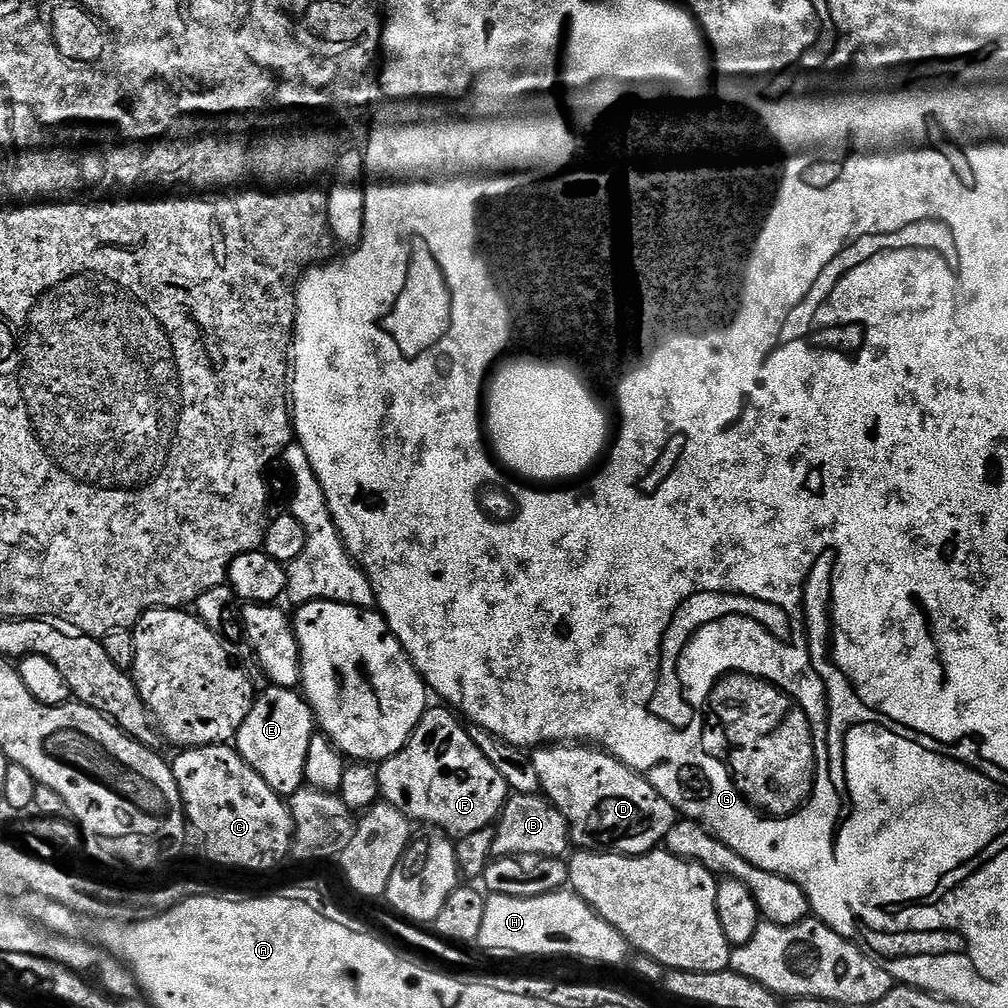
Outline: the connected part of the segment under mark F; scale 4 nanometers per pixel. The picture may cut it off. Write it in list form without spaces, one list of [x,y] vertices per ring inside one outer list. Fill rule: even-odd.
[[[429,707],[406,746],[379,765],[380,794],[383,803],[402,810],[402,814],[417,825],[432,824],[428,826],[449,837],[459,838],[474,834],[474,830],[492,828],[499,821],[508,802],[510,789],[506,778],[502,778],[502,774],[490,766],[490,761],[482,754],[482,750],[474,746],[468,728],[447,707],[439,707]]]

